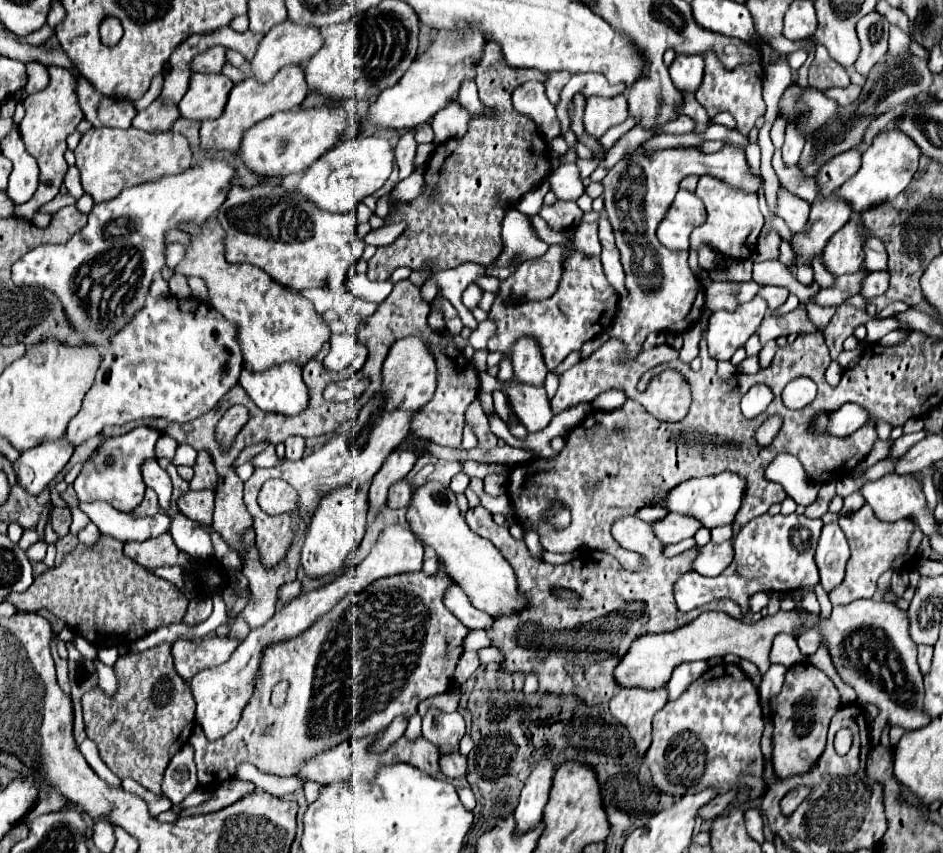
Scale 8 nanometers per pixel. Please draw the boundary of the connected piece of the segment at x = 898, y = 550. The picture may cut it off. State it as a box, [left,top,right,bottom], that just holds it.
[829,504,913,604]

